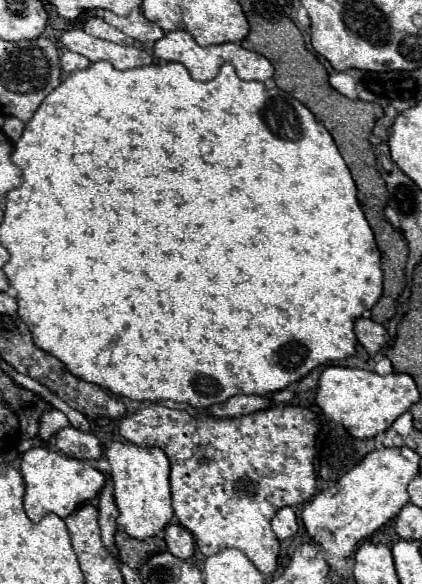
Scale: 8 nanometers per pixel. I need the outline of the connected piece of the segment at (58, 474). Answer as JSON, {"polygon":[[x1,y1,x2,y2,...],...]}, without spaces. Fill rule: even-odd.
{"polygon":[[32,448,22,456,20,472,26,480,24,512,32,522,38,522,44,514,52,512,60,518,72,514,82,502,94,498,104,486,104,474,92,468,86,460,76,460,48,448]]}

